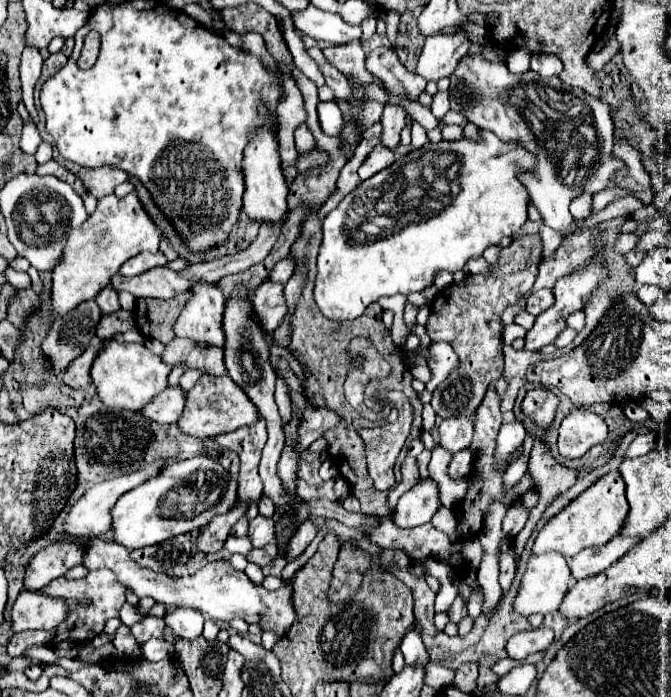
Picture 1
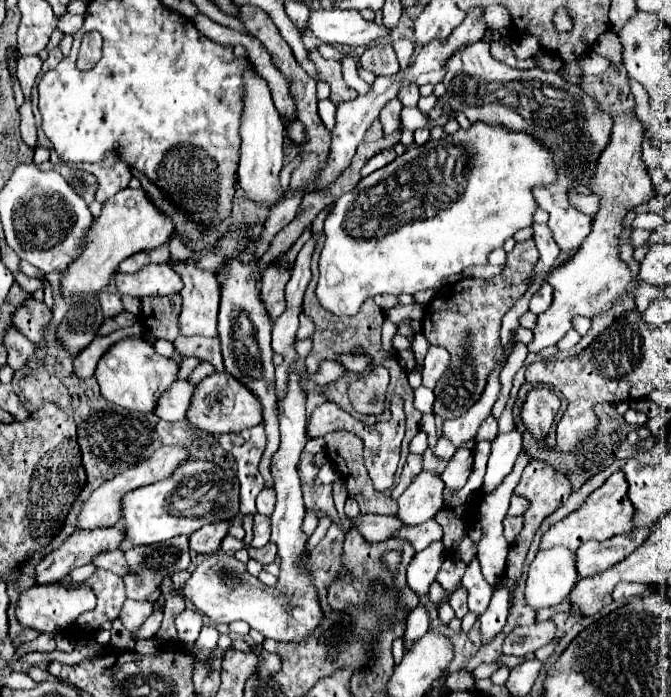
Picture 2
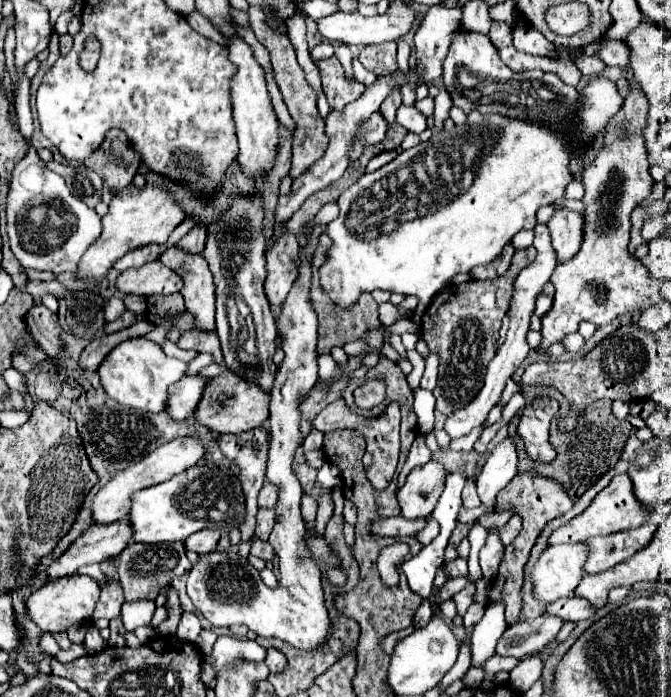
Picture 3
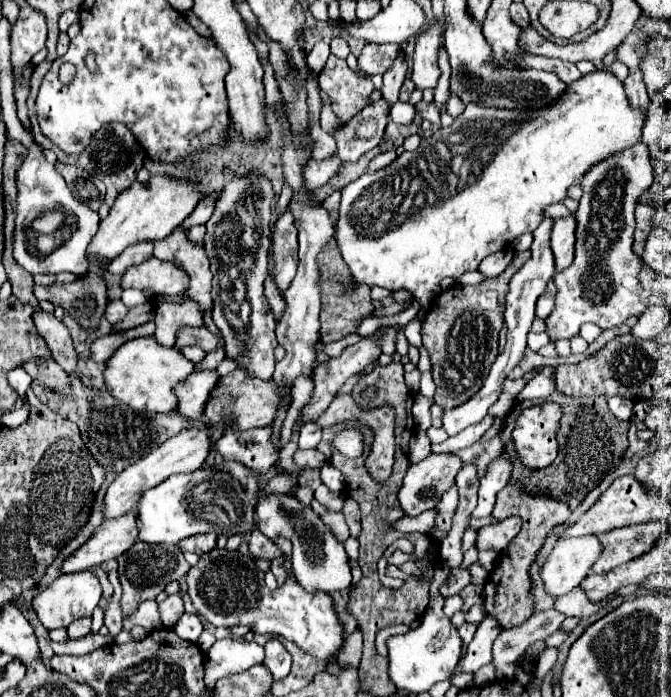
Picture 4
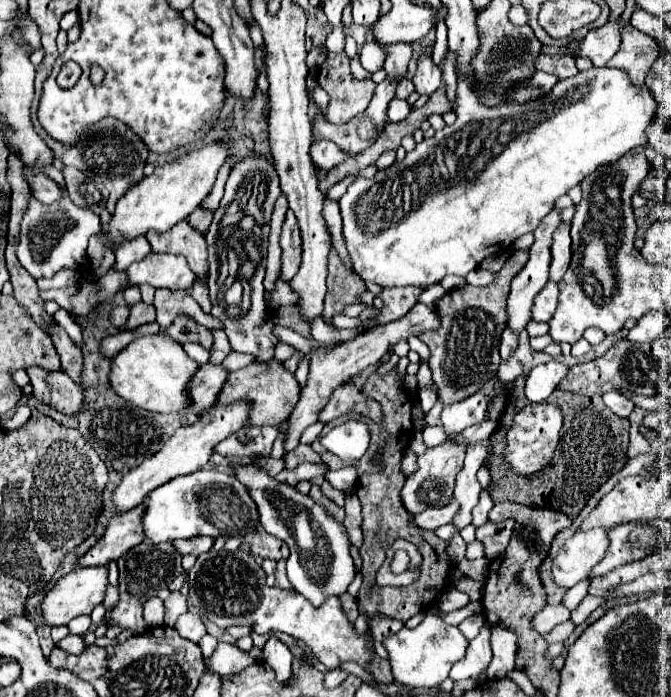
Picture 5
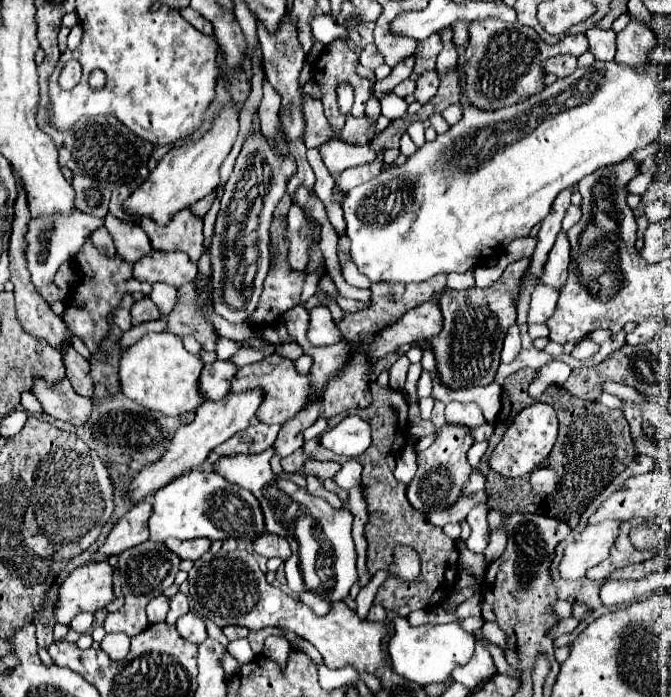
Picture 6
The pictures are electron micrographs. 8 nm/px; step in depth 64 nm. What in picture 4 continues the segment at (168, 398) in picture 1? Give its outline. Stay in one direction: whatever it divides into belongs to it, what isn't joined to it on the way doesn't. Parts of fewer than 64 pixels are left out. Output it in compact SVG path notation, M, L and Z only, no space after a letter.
M214 370L204 372L192 372L186 380L176 384L174 394L178 398L176 412L190 418L200 420L204 414L204 400L208 400L208 394L216 386L218 374Z

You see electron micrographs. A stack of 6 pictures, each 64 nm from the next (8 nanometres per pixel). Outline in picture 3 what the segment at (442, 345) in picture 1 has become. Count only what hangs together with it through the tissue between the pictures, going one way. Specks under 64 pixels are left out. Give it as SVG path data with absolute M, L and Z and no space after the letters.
M430 352L428 358L426 358L426 370L424 370L424 376L422 376L422 382L420 382L422 388L434 390L436 378L438 378L438 362L440 362L440 356L436 352Z

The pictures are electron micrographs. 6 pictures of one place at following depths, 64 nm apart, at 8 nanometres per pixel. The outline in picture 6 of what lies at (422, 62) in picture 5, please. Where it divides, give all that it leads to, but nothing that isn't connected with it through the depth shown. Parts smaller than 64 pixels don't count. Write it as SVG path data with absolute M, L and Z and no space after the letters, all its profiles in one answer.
M430 70L430 72L422 72L420 78L416 80L416 100L420 104L426 104L438 90L438 84L440 84L440 78L438 78L438 72L436 70Z

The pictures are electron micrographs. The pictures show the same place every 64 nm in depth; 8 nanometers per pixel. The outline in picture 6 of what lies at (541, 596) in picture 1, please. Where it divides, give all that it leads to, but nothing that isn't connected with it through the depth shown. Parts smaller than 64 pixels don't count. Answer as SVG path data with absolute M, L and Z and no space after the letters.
M606 520L604 524L586 526L566 548L558 564L558 572L564 580L580 580L586 576L588 568L600 564L608 558L608 552L616 540L616 522Z

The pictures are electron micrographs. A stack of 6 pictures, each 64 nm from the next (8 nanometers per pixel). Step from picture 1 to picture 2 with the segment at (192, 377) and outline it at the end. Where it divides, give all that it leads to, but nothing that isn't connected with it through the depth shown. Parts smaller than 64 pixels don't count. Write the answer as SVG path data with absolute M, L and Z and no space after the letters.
M203 362L194 369L194 371L187 378L187 380L191 384L197 385L206 376L209 376L210 374L213 374L214 372L215 372L214 366L212 366L210 363Z

